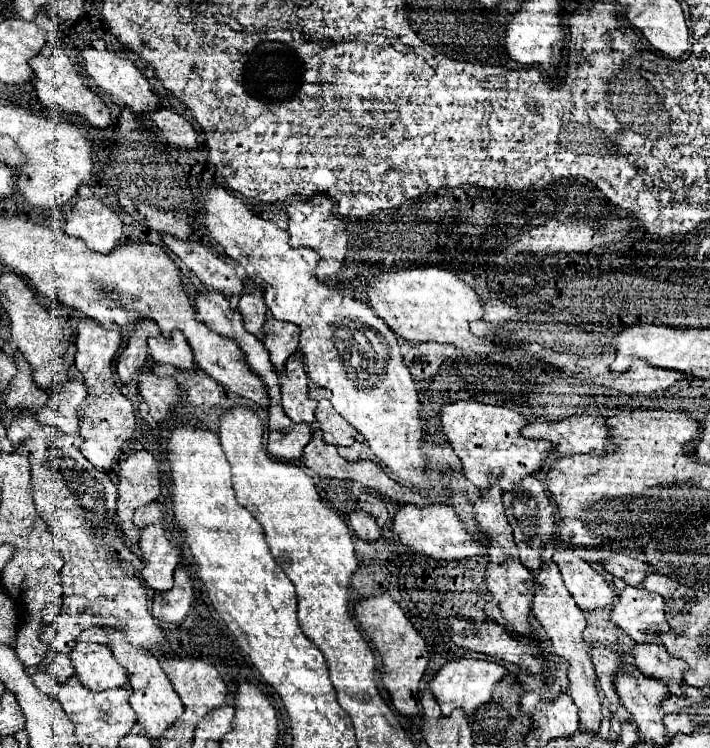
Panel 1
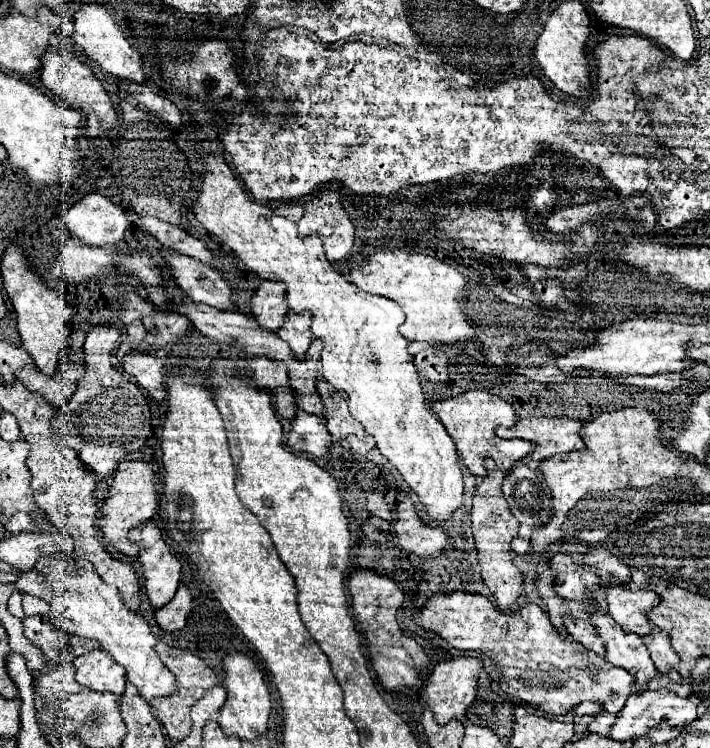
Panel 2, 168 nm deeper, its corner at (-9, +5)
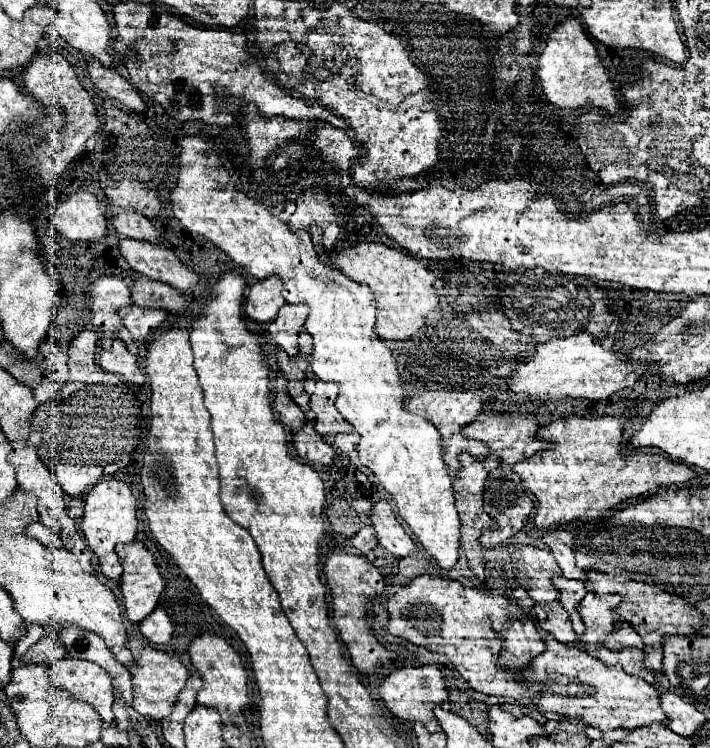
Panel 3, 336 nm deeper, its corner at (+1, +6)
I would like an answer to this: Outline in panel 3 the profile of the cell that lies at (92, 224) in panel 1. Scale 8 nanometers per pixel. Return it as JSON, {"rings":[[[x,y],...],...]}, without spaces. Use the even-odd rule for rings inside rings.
{"rings":[[[89,192],[69,196],[57,210],[53,211],[53,218],[49,218],[49,222],[53,222],[54,229],[60,234],[67,234],[69,240],[101,240],[107,236],[107,220],[101,212],[101,204]]]}

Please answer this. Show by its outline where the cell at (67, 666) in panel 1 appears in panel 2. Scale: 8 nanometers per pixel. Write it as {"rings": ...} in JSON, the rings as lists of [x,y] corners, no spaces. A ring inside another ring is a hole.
{"rings":[[[29,615],[21,623],[23,635],[43,651],[43,655],[51,663],[49,669],[55,669],[63,661],[63,651],[67,649],[69,635],[57,631],[49,621],[43,621],[39,615]]]}

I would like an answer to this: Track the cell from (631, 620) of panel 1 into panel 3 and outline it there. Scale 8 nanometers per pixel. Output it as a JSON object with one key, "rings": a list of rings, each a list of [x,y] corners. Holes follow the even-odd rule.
{"rings":[[[587,592],[583,598],[579,612],[587,626],[585,638],[577,638],[587,644],[587,648],[593,648],[603,642],[609,634],[615,632],[615,608],[621,604],[619,594],[607,594],[599,596],[595,592]]]}

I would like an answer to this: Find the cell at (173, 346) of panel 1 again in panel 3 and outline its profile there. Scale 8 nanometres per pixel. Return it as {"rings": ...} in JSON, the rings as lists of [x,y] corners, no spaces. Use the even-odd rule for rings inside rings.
{"rings":[[[131,304],[131,306],[121,308],[119,316],[123,318],[123,324],[131,332],[131,336],[139,340],[143,336],[149,336],[167,318],[167,312],[155,310],[155,308],[139,308]]]}

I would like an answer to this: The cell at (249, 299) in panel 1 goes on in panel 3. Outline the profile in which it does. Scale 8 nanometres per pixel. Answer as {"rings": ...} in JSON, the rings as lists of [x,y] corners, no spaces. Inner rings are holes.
{"rings":[[[269,276],[265,280],[255,282],[245,300],[247,316],[255,322],[273,322],[279,308],[285,304],[281,290],[283,282],[277,276]]]}

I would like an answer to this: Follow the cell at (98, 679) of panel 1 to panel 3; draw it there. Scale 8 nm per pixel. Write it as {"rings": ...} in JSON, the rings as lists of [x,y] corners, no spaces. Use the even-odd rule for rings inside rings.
{"rings":[[[63,658],[57,662],[57,676],[53,666],[51,682],[57,688],[69,690],[75,698],[83,702],[91,702],[103,722],[113,720],[113,712],[111,712],[113,684],[109,680],[109,674],[105,674],[101,666],[87,660]]]}

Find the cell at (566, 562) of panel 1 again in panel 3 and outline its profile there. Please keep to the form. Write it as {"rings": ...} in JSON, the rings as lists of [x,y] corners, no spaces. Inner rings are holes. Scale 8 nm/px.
{"rings":[[[511,544],[507,548],[513,564],[517,566],[517,584],[523,586],[535,602],[559,600],[559,590],[553,586],[551,576],[561,574],[561,568],[555,562],[553,554],[523,544]]]}

